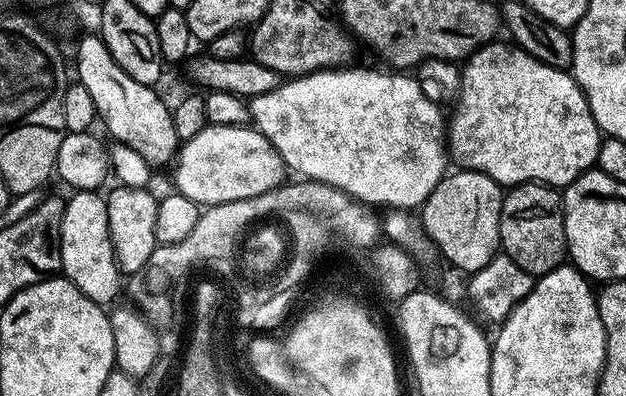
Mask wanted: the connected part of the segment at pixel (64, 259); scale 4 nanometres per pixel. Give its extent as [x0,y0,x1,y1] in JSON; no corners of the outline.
[59,191,121,306]

